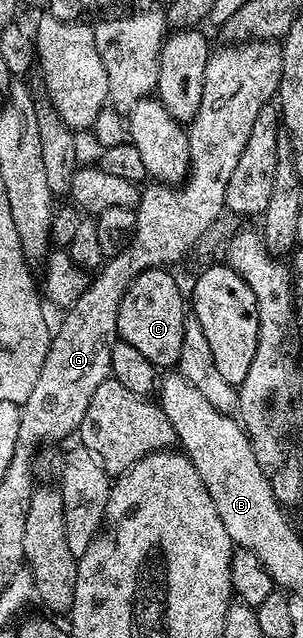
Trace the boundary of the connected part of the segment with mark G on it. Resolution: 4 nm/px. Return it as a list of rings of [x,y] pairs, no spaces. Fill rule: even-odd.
[[[251,40],[240,46],[225,47],[229,48],[221,48],[218,52],[216,49],[203,66],[199,110],[187,124],[190,158],[188,176],[180,186],[170,187],[168,184],[153,182],[146,192],[144,189],[140,193],[135,205],[137,225],[132,240],[116,256],[102,263],[99,271],[90,279],[89,287],[64,313],[65,318],[58,332],[56,329],[50,339],[39,380],[35,382],[27,402],[21,405],[16,442],[29,444],[29,458],[32,461],[41,447],[59,444],[59,441],[72,433],[74,435],[80,429],[92,395],[103,382],[112,377],[111,355],[119,339],[119,306],[129,283],[140,272],[145,272],[154,265],[173,266],[169,264],[175,263],[220,218],[221,212],[226,211],[227,182],[231,182],[231,174],[235,174],[235,162],[239,162],[239,154],[243,154],[243,146],[247,146],[247,138],[251,138],[251,126],[255,126],[259,110],[263,110],[263,106],[267,106],[278,95],[283,78],[283,54],[281,44],[275,40]]]

